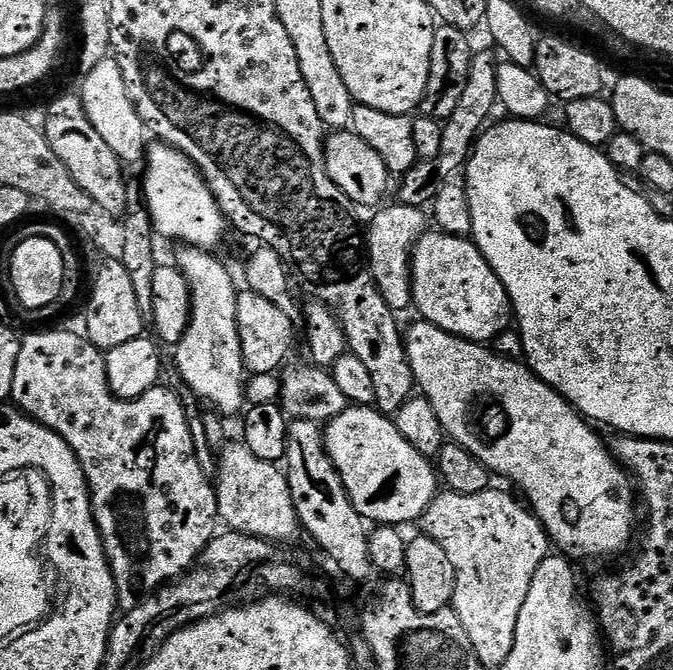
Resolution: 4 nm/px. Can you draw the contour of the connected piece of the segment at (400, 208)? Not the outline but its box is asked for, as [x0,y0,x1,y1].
[366,202,430,314]

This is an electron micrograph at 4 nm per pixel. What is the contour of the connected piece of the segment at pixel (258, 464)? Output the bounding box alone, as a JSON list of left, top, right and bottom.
[214,440,301,544]

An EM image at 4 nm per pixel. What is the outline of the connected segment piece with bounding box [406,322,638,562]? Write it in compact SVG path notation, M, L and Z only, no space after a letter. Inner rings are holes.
M419 322L412 329L406 332L406 347L408 350L408 361L412 367L412 373L416 379L416 388L428 399L430 406L434 406L434 414L438 414L438 422L442 422L442 430L445 437L451 443L462 446L464 450L470 450L482 466L486 466L497 477L509 480L513 484L513 489L520 488L519 495L526 501L527 507L533 516L537 516L541 526L548 533L548 539L553 545L556 544L563 555L571 558L573 561L596 560L599 556L616 556L619 552L624 552L628 548L628 543L632 540L632 535L636 532L636 504L638 508L638 496L634 491L634 481L624 467L620 465L619 460L612 454L611 447L595 432L597 429L585 417L581 416L564 397L559 396L554 389L546 382L539 380L532 373L527 363L519 360L507 360L499 352L483 343L474 340L464 340L460 336L450 334L438 326L427 322Z

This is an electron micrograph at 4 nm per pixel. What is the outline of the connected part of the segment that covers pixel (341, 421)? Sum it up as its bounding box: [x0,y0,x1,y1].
[324,406,438,526]

